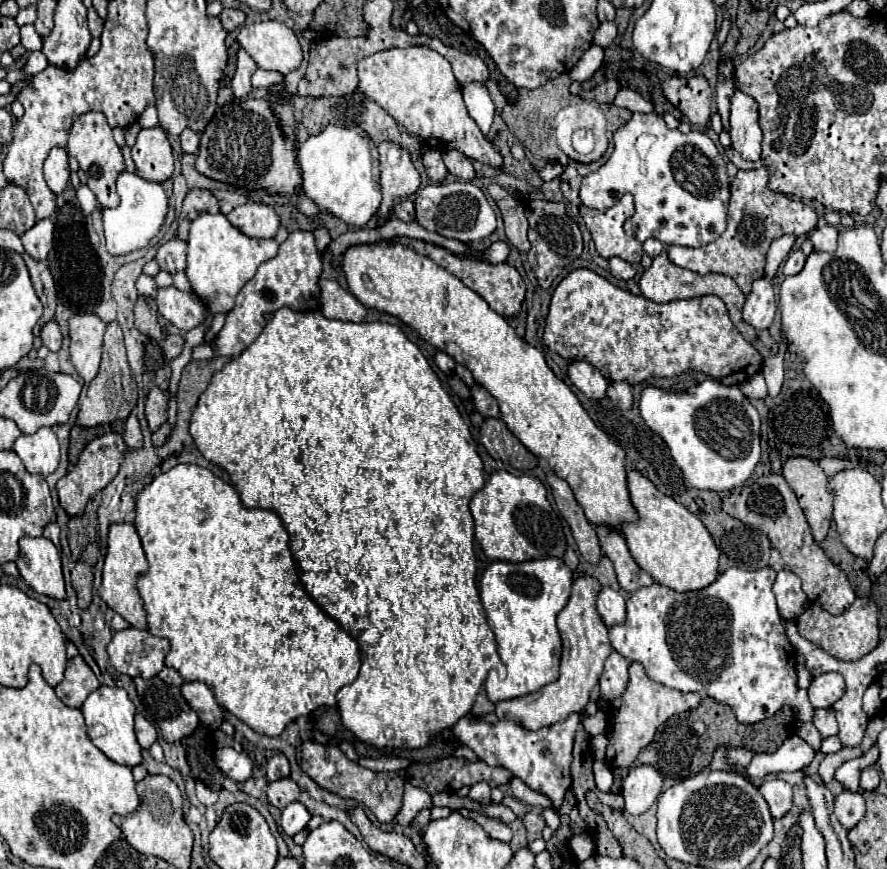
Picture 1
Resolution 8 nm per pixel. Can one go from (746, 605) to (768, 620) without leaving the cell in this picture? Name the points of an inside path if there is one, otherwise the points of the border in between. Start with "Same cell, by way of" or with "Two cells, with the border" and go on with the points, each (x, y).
Same cell, by way of (761, 612)

